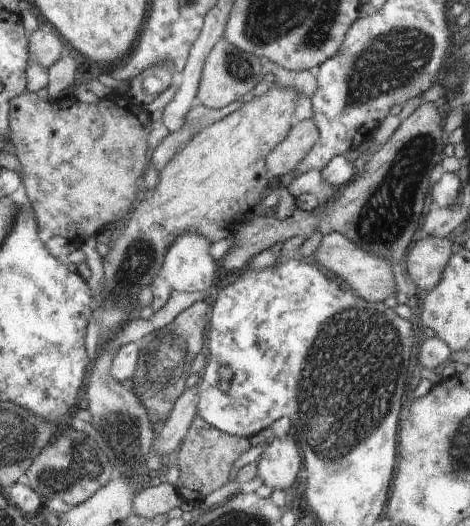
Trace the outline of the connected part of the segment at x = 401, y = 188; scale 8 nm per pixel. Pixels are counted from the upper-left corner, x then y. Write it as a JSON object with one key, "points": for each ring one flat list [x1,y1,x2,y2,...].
{"points":[[429,102,420,105,416,110,404,119,400,126,387,139,386,143,381,144,379,150,373,153,367,161,363,161,364,170,359,175,354,175,350,181,339,185,336,194,324,202,323,208,313,210,312,212,304,212,297,209,286,220,279,220,275,216,259,216,254,215,253,219,248,222,241,222,238,225,235,234,235,243,231,247,229,253,220,260,219,266,229,271,238,272,245,269,251,259,264,249,271,249,275,243,285,242,289,237,303,237,307,240,315,233,328,234,331,232,339,232,341,235,348,237,359,249,365,250,381,259,395,269,395,279,397,279,396,289,401,291,411,291,412,279,405,273,405,251,409,247,409,239,413,237,413,233,419,229,419,223,424,217,423,207,425,207,425,194,429,187,429,173,435,169,443,161,443,149,445,146,446,134,443,130,443,120,439,114,441,103]]}

